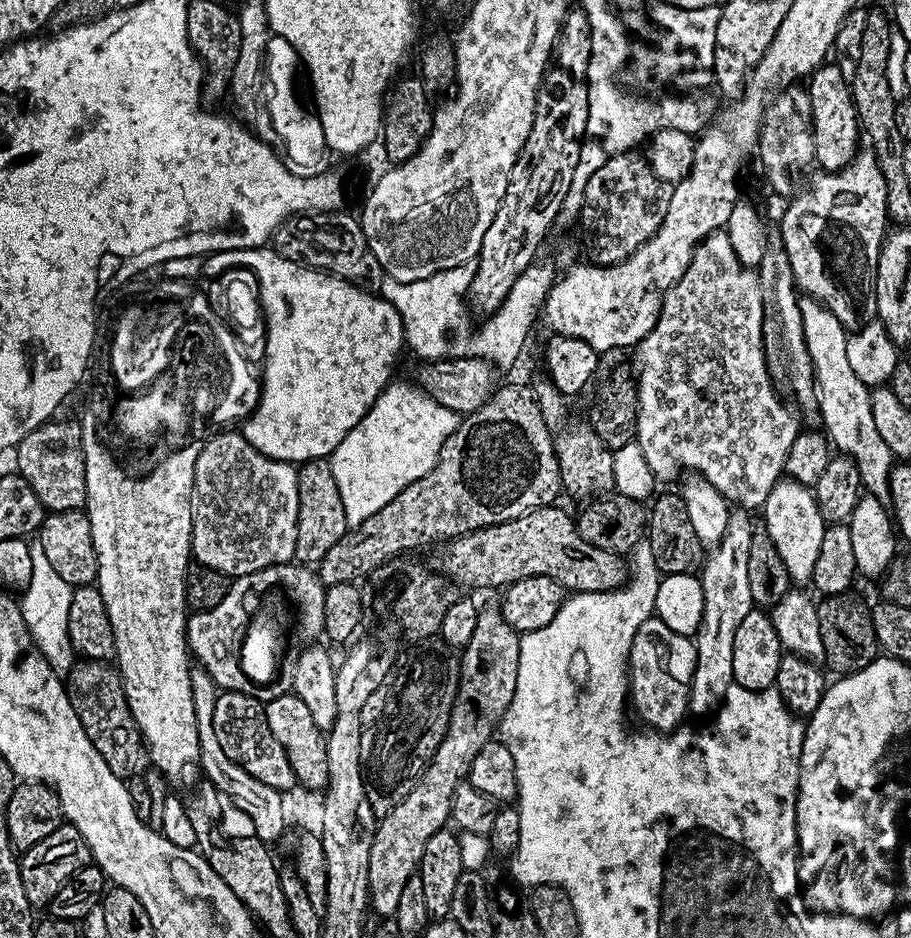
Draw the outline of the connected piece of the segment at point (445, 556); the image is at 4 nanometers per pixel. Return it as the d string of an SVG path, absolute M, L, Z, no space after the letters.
M560 506L533 508L524 516L507 520L494 526L486 526L474 530L465 536L455 536L453 540L439 545L440 553L436 560L440 563L439 571L448 580L468 588L497 588L503 589L509 584L518 582L522 578L541 576L558 582L569 593L577 592L613 592L616 588L623 588L630 579L630 568L623 555L599 548L590 543L582 534L578 534L575 519L560 509Z

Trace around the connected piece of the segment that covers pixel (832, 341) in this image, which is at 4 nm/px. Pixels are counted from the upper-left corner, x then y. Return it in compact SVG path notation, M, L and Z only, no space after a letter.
M811 298L799 301L802 330L806 338L806 350L810 354L812 369L816 375L816 401L819 419L824 419L826 435L837 453L851 458L858 466L860 483L869 493L880 498L889 495L888 481L894 467L890 446L882 442L878 426L874 426L874 410L869 385L864 384L846 359L846 342L849 333L830 314L830 310Z

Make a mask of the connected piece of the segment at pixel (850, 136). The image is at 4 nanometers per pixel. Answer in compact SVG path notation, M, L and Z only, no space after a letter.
M825 62L807 77L806 91L812 111L810 119L815 163L821 164L819 167L825 172L837 172L856 157L862 144L862 129L852 101L851 83L846 78L842 78L842 70L835 62Z

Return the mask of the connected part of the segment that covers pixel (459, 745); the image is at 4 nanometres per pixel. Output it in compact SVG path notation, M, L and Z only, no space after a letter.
M499 607L480 608L474 634L459 657L460 684L456 688L446 734L410 794L406 794L406 798L402 798L402 802L398 802L388 816L379 817L370 846L368 867L368 900L372 912L388 918L395 917L402 889L419 869L426 842L449 823L455 788L467 777L474 754L478 754L478 750L482 750L482 746L497 735L500 717L510 706L518 686L520 638L521 633L506 622Z

